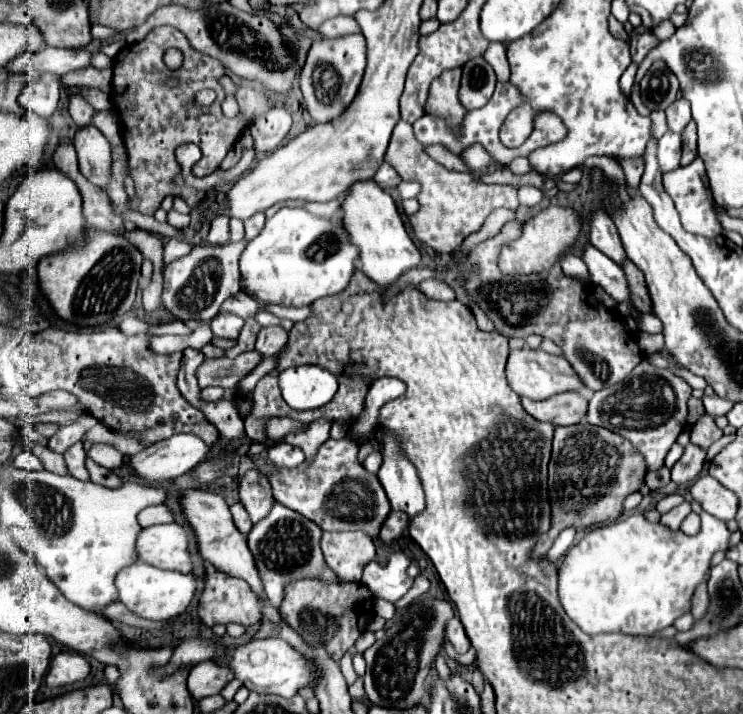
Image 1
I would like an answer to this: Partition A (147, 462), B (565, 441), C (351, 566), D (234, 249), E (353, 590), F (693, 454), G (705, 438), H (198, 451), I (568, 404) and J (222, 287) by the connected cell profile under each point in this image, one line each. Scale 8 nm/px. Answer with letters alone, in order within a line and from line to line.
A H
B
C
D J
E
F
G
I

